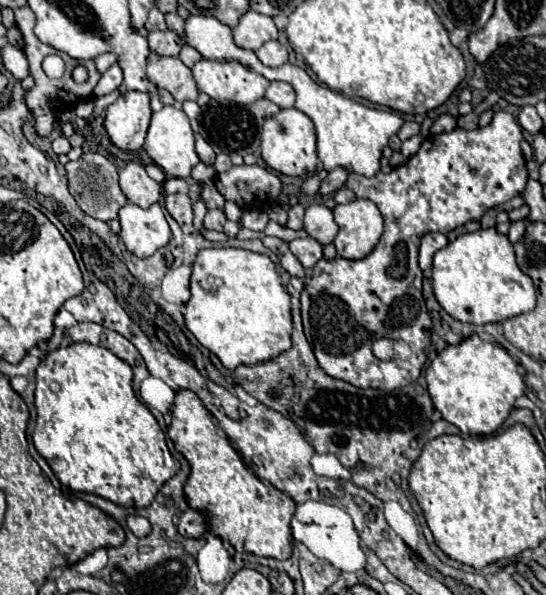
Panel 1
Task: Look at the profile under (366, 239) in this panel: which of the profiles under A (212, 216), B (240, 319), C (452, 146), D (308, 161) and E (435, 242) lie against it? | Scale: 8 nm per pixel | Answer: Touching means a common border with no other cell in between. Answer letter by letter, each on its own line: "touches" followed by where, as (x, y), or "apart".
A: apart
B: apart
C: touches (379, 237)
D: apart
E: apart

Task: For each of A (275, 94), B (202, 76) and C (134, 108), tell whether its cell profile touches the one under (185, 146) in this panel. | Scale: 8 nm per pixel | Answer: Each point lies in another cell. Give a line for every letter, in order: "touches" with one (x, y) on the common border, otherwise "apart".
A: apart
B: apart
C: touches (147, 131)

